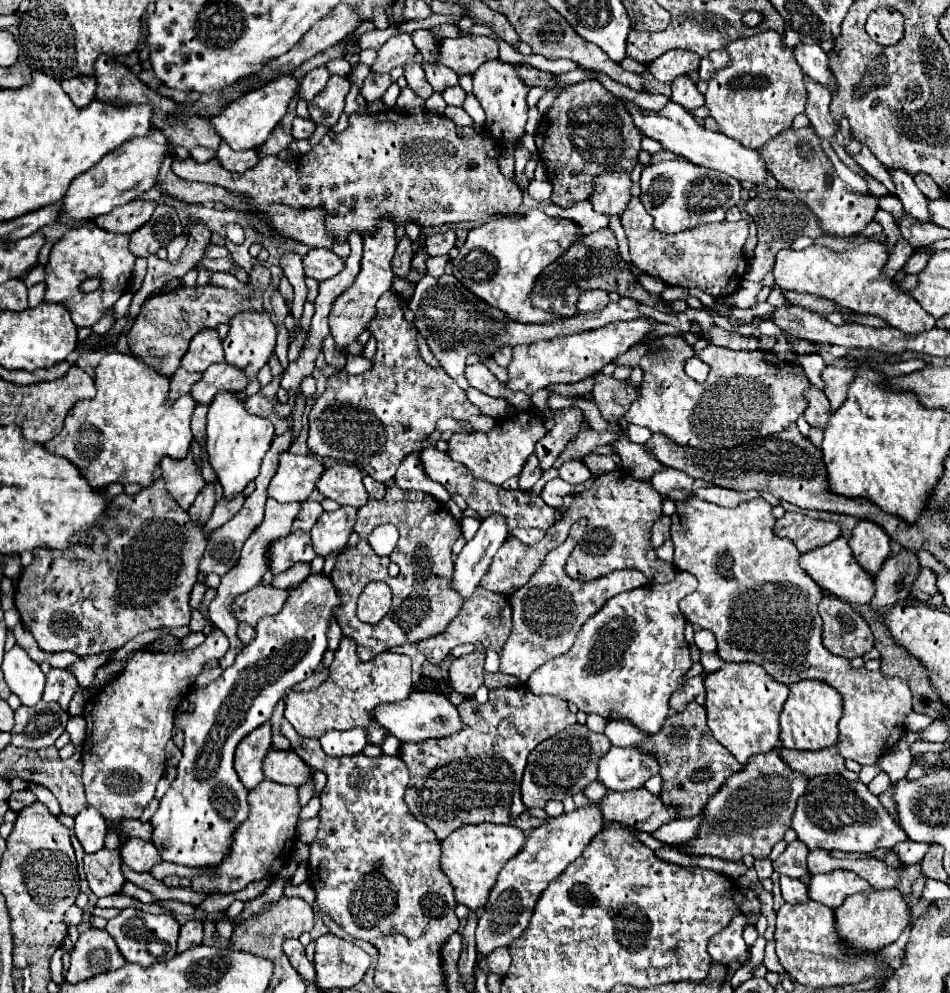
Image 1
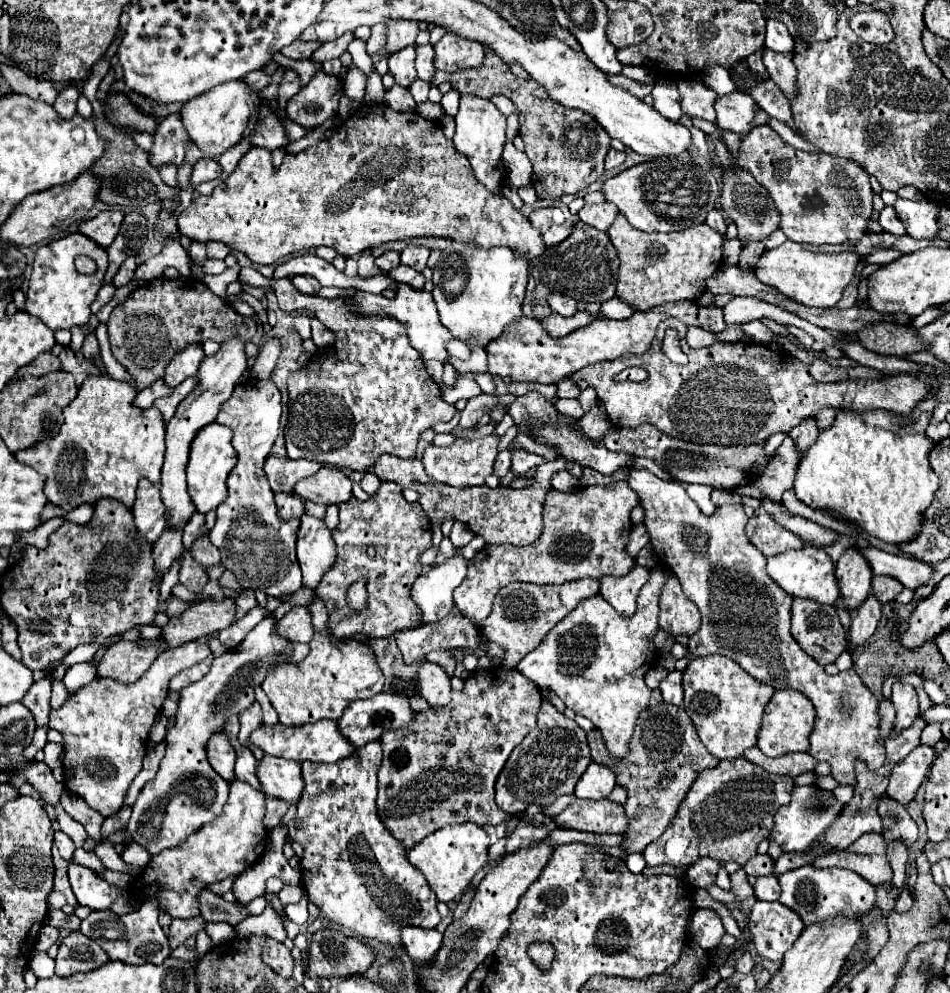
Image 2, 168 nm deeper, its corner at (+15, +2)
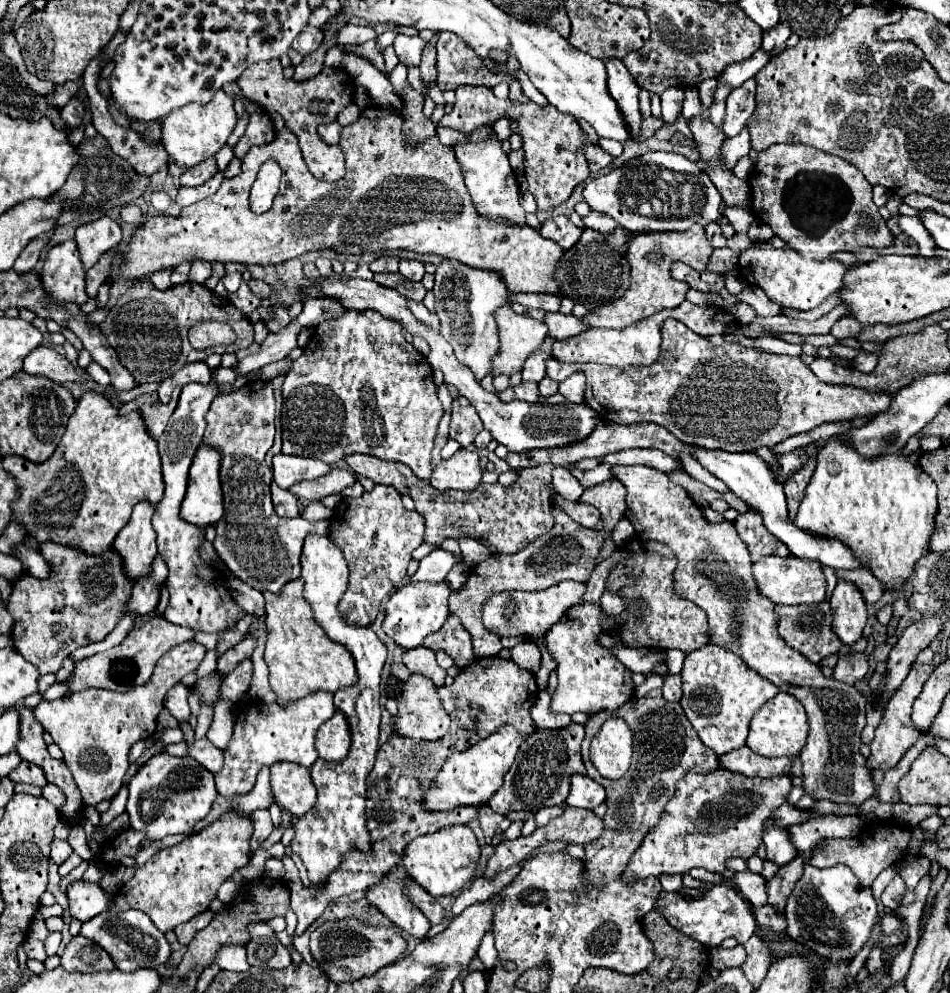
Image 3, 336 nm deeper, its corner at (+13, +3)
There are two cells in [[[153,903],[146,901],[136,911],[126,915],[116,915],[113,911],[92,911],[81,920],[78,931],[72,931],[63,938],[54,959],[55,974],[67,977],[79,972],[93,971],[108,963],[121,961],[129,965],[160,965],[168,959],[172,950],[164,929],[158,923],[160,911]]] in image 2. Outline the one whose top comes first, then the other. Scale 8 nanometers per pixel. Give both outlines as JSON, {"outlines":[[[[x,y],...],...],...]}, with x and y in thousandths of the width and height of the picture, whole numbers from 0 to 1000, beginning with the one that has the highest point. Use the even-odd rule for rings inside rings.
{"outlines":[[[[154,907],[143,917],[133,921],[122,921],[119,917],[97,917],[91,925],[85,926],[83,938],[102,950],[113,960],[116,968],[127,968],[136,972],[168,972],[177,966],[181,957],[173,936],[166,930],[168,917],[161,909]]],[[[83,937],[69,943],[61,953],[61,962],[57,966],[58,981],[62,984],[98,978],[114,970],[115,963],[108,955]]]]}

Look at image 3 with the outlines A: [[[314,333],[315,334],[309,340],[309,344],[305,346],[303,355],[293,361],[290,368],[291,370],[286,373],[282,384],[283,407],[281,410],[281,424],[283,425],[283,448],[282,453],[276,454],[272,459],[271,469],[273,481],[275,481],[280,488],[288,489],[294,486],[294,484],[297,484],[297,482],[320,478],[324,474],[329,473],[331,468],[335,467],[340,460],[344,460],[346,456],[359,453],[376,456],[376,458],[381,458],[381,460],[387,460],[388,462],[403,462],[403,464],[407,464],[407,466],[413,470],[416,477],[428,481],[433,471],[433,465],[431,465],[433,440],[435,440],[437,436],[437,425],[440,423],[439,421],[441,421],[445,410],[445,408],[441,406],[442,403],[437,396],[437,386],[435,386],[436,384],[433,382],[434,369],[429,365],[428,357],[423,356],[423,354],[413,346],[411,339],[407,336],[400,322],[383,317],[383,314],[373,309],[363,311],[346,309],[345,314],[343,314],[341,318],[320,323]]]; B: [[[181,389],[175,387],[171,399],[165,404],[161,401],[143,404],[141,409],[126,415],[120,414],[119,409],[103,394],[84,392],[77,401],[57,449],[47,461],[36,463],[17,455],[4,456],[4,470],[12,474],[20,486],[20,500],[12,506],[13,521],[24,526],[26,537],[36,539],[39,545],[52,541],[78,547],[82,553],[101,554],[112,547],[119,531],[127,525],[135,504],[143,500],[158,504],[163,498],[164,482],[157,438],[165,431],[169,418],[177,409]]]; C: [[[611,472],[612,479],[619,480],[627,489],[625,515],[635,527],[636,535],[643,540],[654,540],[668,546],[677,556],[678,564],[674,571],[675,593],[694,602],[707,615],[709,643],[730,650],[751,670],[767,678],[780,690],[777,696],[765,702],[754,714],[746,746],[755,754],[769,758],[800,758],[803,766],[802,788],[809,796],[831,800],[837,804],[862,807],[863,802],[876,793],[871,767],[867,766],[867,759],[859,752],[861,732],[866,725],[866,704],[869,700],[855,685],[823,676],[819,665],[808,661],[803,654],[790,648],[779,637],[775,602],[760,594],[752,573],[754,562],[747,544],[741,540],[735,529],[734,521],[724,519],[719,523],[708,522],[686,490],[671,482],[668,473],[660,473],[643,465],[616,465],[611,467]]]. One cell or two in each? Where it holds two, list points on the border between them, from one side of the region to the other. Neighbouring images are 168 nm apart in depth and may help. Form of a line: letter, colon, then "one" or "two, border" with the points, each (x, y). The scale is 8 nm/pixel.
A: two, border (281, 453), (315, 457), (332, 466)
B: two, border (140, 409), (139, 411), (145, 422), (146, 429), (156, 439)
C: two, border (780, 691), (790, 693), (803, 706), (807, 718), (807, 736), (797, 754), (798, 756)

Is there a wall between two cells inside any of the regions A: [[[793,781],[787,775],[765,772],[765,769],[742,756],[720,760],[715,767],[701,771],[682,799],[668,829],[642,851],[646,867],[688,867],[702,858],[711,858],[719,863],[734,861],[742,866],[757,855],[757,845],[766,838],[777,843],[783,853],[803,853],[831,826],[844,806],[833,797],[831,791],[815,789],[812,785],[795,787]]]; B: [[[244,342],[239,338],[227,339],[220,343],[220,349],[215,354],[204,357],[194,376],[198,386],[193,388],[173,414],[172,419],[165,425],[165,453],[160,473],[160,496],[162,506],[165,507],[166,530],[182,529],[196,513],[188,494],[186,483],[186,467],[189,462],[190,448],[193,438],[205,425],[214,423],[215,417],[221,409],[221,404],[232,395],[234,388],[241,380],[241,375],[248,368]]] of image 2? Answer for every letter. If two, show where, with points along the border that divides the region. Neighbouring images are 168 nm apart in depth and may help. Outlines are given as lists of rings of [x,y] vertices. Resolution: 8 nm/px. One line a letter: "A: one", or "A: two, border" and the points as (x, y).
A: two, border (795, 787), (790, 794), (790, 801), (776, 812), (773, 824), (765, 837)
B: one

